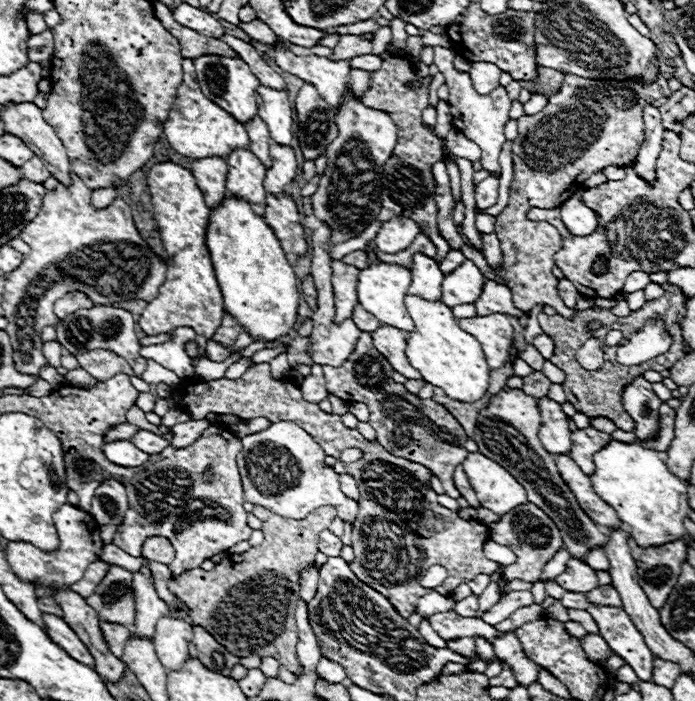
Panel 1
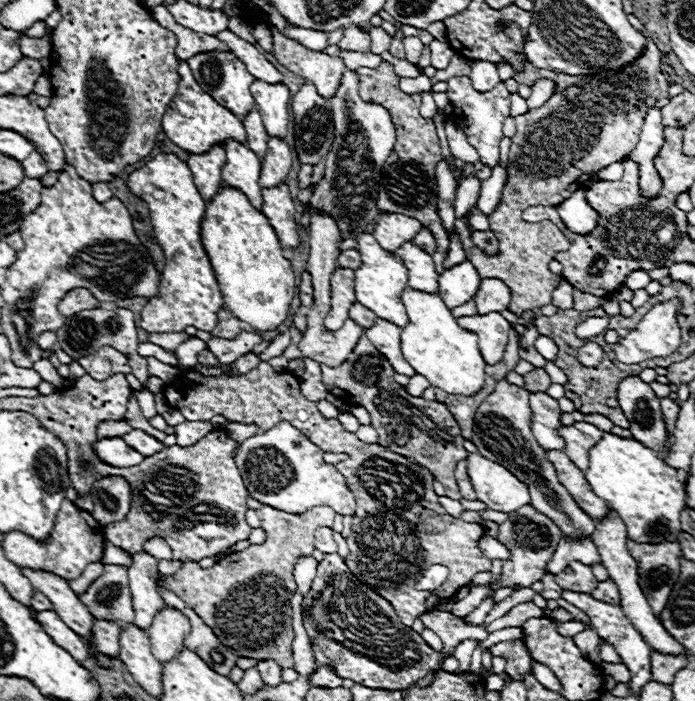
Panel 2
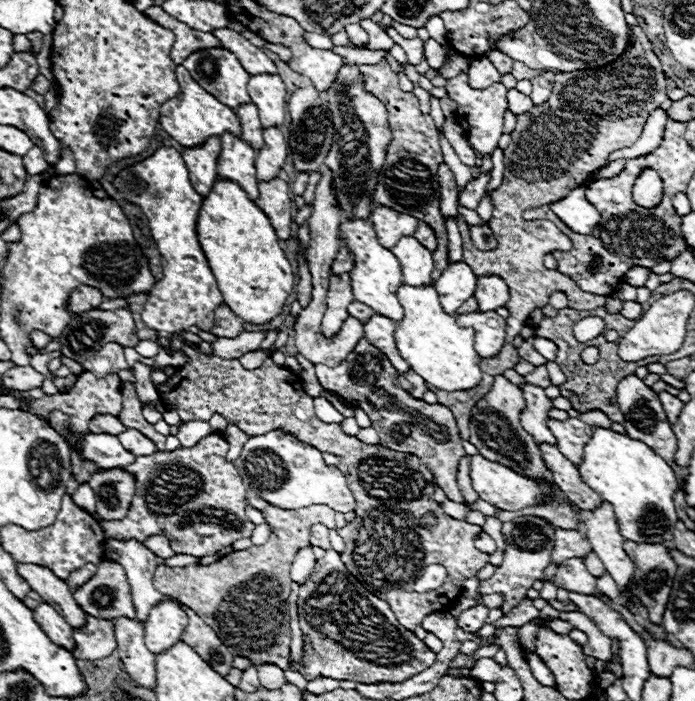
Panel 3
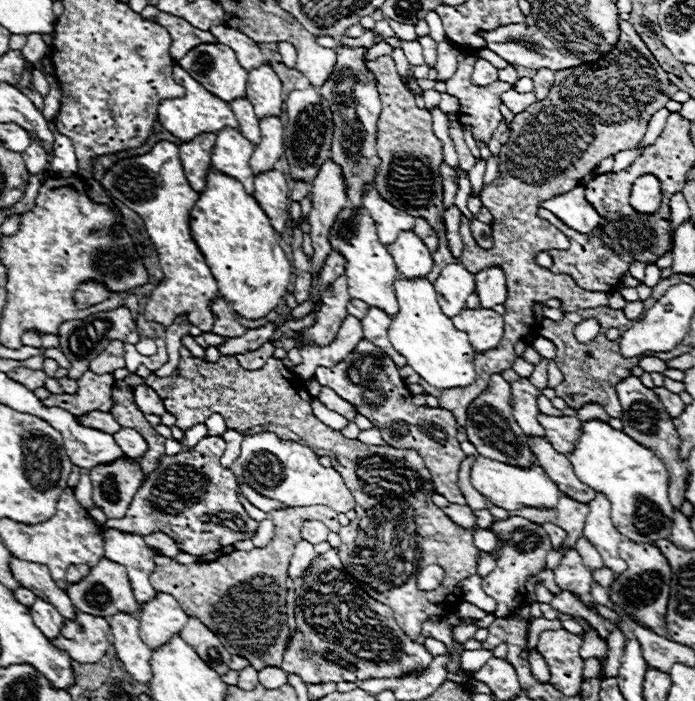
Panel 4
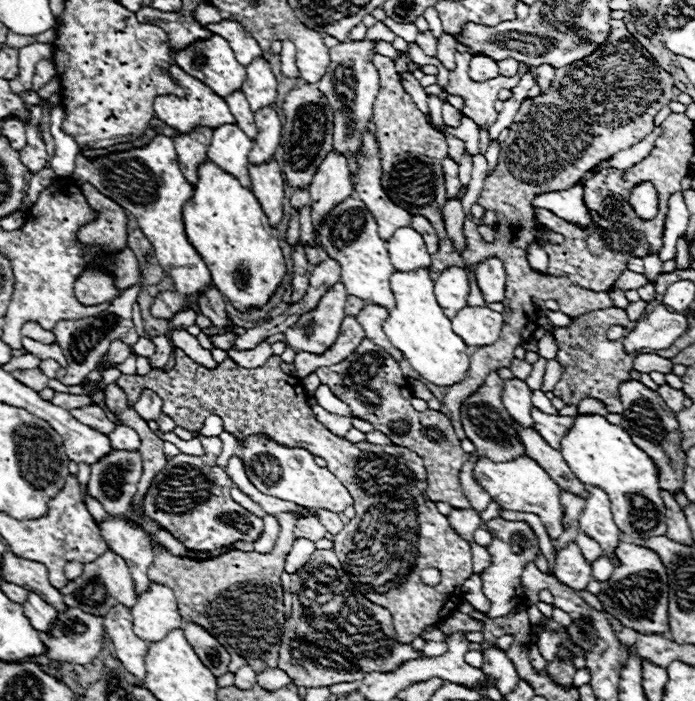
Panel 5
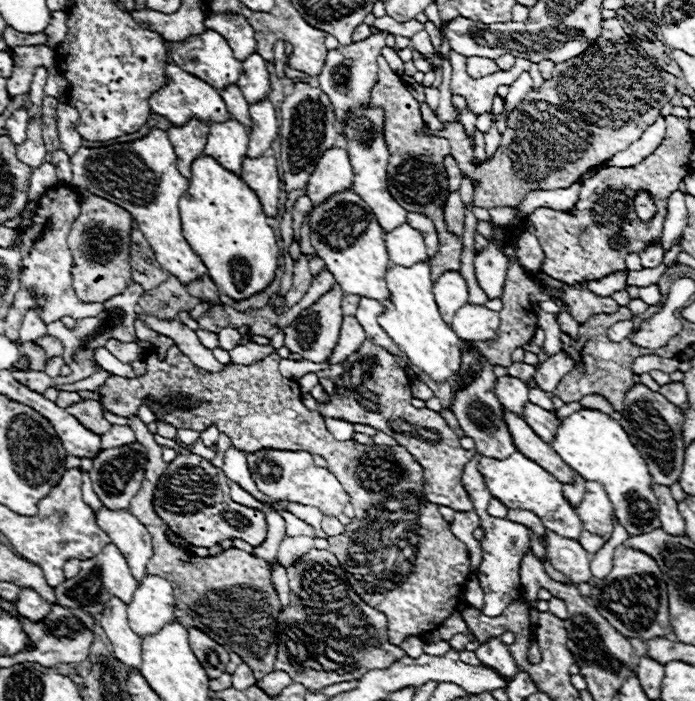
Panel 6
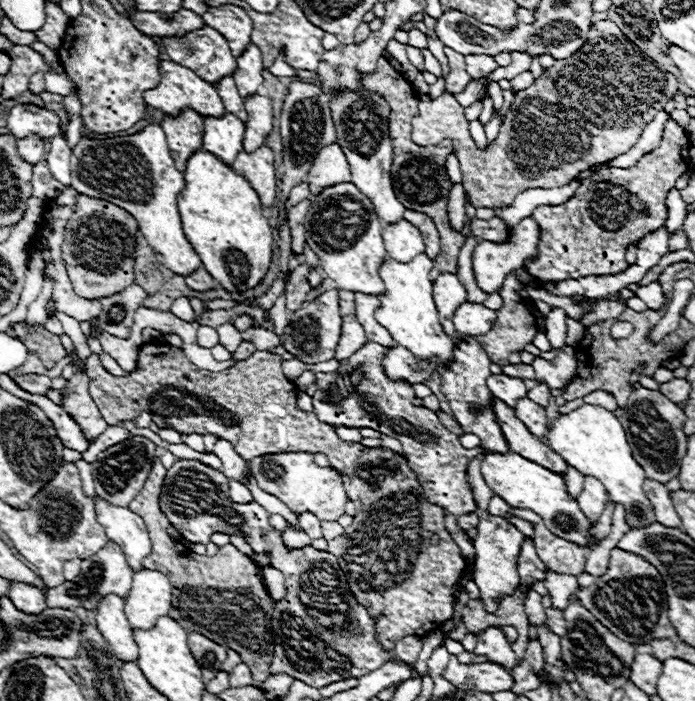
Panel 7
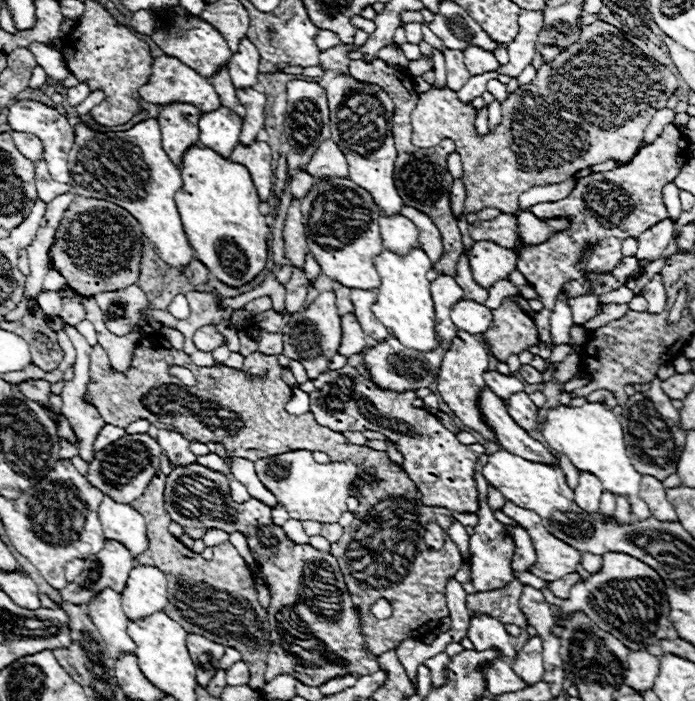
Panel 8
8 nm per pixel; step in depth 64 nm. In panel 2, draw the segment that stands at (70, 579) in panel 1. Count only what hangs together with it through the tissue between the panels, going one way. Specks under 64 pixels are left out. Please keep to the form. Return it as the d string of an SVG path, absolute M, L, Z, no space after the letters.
M64 498L62 508L56 514L56 524L54 524L46 542L38 542L18 530L4 534L4 540L2 540L4 554L8 554L8 560L16 562L16 566L46 570L46 572L52 572L52 574L64 578L64 580L78 578L82 574L82 570L86 568L86 564L100 562L102 560L102 546L104 546L102 526L92 518L92 514L78 508L68 498Z

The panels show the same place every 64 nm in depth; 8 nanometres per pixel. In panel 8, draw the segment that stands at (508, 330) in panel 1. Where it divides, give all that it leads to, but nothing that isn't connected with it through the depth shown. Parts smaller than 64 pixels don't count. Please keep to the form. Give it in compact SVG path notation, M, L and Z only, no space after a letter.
M458 300L450 314L458 330L468 330L470 334L484 334L492 324L492 310L474 300Z

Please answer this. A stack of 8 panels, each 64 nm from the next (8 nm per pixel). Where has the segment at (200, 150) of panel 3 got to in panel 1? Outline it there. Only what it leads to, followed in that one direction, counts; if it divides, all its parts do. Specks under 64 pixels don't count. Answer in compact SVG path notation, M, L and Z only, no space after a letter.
M218 156L192 160L192 174L200 190L204 190L204 198L210 208L220 204L226 196L226 168L226 160Z

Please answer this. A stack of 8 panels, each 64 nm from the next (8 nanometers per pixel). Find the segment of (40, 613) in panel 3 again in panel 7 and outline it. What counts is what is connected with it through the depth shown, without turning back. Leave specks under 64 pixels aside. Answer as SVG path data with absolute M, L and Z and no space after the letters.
M10 582L10 600L18 610L24 610L28 614L40 614L40 610L46 610L46 602L42 592L26 582Z

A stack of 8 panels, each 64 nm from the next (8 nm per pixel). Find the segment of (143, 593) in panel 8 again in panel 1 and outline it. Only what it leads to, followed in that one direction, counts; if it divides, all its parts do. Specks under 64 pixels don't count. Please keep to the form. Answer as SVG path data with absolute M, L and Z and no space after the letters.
M162 616L156 622L152 644L162 666L178 670L188 658L188 642L192 638L192 626L174 616Z

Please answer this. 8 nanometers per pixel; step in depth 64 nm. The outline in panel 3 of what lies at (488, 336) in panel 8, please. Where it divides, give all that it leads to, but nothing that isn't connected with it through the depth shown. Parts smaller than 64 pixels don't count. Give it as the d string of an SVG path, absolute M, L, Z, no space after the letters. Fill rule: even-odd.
M630 26L630 34L632 34L632 42L630 46L624 50L622 56L618 56L612 64L602 66L598 70L574 70L574 72L558 72L556 74L556 82L552 88L550 98L540 104L540 106L532 106L528 112L518 116L518 124L516 130L512 132L512 142L510 146L504 150L504 180L502 184L490 194L490 202L492 202L492 220L488 222L488 226L492 228L498 246L494 250L481 251L476 248L470 237L470 226L458 215L456 221L463 241L464 262L476 270L476 274L500 274L504 278L504 282L510 288L510 302L506 304L510 318L506 318L508 322L508 330L506 330L506 342L500 348L500 352L492 358L482 358L480 360L480 370L482 374L490 374L490 376L498 376L508 368L514 368L514 364L520 360L516 348L512 346L512 340L522 332L524 322L528 320L530 312L534 308L546 306L548 298L552 296L552 292L564 292L568 298L568 308L572 310L592 310L598 306L606 304L606 296L600 294L590 294L584 292L576 286L576 282L556 270L548 270L542 262L544 254L554 252L554 250L570 250L572 242L566 238L566 234L562 234L552 222L538 222L538 220L524 220L522 212L524 210L532 210L538 208L542 204L550 204L556 202L560 198L564 198L564 194L568 194L570 190L574 190L576 186L582 186L588 176L592 172L596 172L598 168L602 168L602 164L606 162L608 154L628 148L636 142L636 138L640 136L648 114L656 108L660 108L660 102L664 102L666 98L666 88L668 88L668 78L660 66L658 56L652 50L650 40L646 38L646 34L638 28L638 26ZM608 112L630 112L628 116L612 116ZM470 388L470 390L456 390L456 392L444 392L444 390L438 390L436 396L438 396L438 402L448 406L458 422L458 428L460 428L460 438L462 440L468 440L470 434L468 434L468 422L470 422L470 410L472 406L480 400L482 394L486 394L488 388Z

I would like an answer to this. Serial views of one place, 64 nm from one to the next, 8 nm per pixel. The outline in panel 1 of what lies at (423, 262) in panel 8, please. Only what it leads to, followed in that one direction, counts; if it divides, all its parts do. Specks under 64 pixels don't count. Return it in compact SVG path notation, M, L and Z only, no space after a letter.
M406 294L404 304L410 318L414 320L414 330L408 332L406 338L408 362L422 374L428 384L442 388L450 398L462 402L480 400L486 394L490 378L490 368L486 364L480 342L458 326L452 310L444 306L444 302L430 302L420 296Z

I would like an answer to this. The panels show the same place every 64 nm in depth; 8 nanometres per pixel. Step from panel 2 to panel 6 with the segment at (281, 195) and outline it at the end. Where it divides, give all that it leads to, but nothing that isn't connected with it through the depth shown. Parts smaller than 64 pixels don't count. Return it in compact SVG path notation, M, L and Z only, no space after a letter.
M268 154L260 158L246 156L242 162L242 178L260 198L264 212L268 216L278 216L278 196L282 190L282 182L278 178L276 158Z

